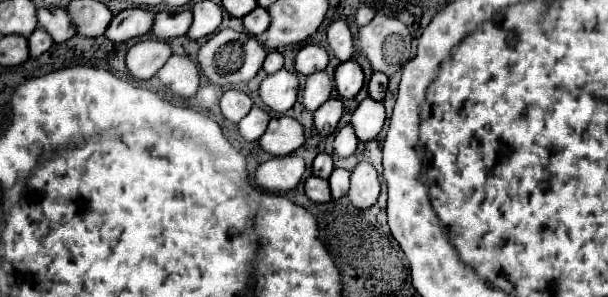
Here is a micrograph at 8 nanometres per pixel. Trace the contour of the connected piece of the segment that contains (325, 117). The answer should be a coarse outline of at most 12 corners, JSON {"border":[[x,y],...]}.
{"border":[[327,100],[315,112],[321,136],[335,132],[343,114],[341,100]]}

